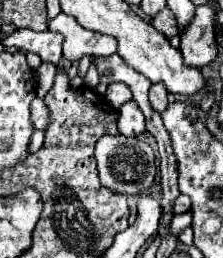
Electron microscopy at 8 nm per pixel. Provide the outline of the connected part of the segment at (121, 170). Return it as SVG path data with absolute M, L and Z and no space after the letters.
M104 134L98 142L96 142L96 150L94 150L96 162L98 162L98 174L100 174L100 182L120 194L120 196L138 196L146 190L150 190L154 186L154 178L156 178L156 156L150 144L146 144L144 140L136 138L136 136L112 136L112 134Z

